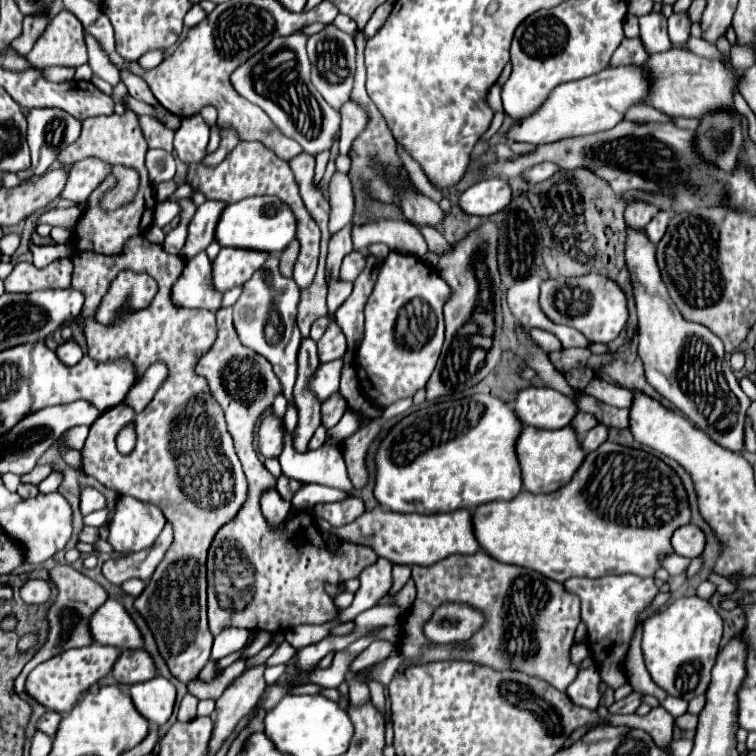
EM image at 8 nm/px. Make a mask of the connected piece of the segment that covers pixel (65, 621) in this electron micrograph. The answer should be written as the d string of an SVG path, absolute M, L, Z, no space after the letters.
M56 564L52 570L50 570L50 580L56 584L58 588L58 596L56 596L56 602L48 608L48 622L50 622L50 630L48 630L48 638L46 638L46 644L44 644L44 650L38 650L34 654L34 658L24 666L24 670L20 672L20 676L16 678L14 682L14 690L20 694L20 696L26 696L24 694L24 682L26 682L26 676L42 662L50 660L52 656L60 654L60 652L66 652L70 648L82 648L82 646L88 646L92 644L92 636L90 636L90 630L88 630L88 620L90 616L106 602L108 594L104 592L102 586L98 586L94 580L90 580L88 576L80 574L78 570L74 570L72 566L68 564Z

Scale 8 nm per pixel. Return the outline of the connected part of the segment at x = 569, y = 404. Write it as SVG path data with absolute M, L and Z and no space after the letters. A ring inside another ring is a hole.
M528 386L518 392L514 414L526 426L564 428L576 414L576 402L548 386Z

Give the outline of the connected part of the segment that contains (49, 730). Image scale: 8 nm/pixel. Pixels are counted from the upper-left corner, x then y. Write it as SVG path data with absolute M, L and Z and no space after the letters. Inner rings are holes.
M48 710L48 712L44 712L44 716L38 720L36 728L38 728L40 732L48 734L48 736L54 736L54 734L56 734L56 728L58 728L58 724L60 724L60 720L62 720L60 714Z

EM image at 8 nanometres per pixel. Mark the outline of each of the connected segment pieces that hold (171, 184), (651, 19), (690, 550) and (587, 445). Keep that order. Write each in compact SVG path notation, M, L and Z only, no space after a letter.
M168 180L168 182L160 182L158 186L156 186L156 198L158 198L158 202L162 202L162 200L166 200L172 192L176 190L176 182L174 180Z
M646 14L640 18L640 42L650 56L672 48L666 32L666 22L668 20L662 14Z
M686 524L686 526L682 526L680 530L674 532L670 542L672 542L672 548L674 548L676 554L680 554L684 558L698 558L700 552L704 550L706 538L704 538L704 532L698 526Z
M598 424L598 426L594 426L594 428L580 440L580 446L582 446L582 450L592 452L592 450L598 448L602 442L606 442L606 436L608 436L608 428L602 426L602 424Z

